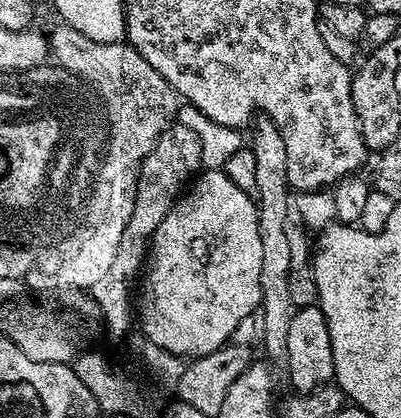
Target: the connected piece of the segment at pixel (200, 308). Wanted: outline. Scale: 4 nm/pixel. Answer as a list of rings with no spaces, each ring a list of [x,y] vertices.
[[[206,170],[195,175],[150,238],[148,263],[141,277],[142,297],[136,300],[136,316],[142,319],[141,335],[181,358],[207,356],[217,348],[223,348],[233,337],[240,322],[259,311],[262,302],[261,254],[255,197],[240,190],[240,186],[236,186],[236,182],[232,182],[225,171]]]

